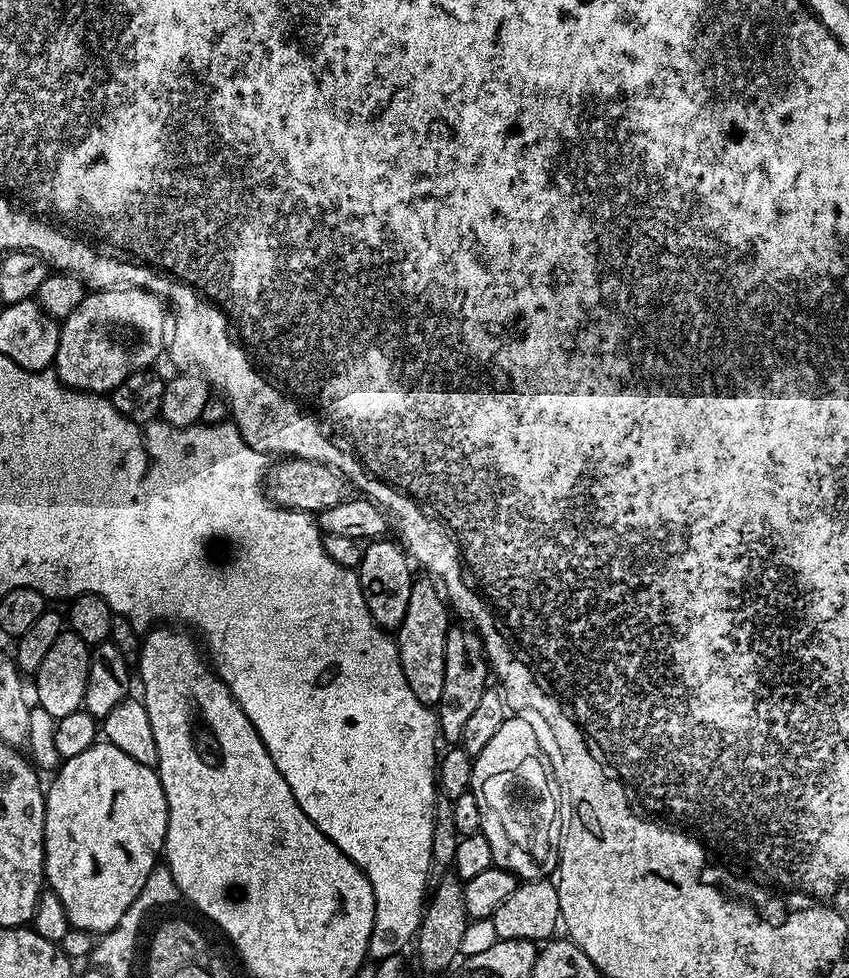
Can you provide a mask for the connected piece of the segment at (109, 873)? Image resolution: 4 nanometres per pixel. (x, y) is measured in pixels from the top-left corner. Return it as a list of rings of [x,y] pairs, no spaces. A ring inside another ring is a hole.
[[[107,742],[96,743],[59,766],[44,797],[44,879],[62,898],[71,927],[103,934],[118,926],[161,859],[168,829],[166,794],[155,768],[134,762],[130,754],[122,754],[118,746]]]

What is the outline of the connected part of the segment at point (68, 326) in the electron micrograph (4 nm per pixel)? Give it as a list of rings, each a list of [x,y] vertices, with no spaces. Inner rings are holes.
[[[144,288],[89,291],[78,310],[74,310],[74,314],[60,324],[54,365],[57,378],[64,383],[64,387],[74,388],[78,392],[110,394],[122,382],[126,382],[130,374],[151,369],[160,351],[166,348],[170,312],[164,309],[164,304],[161,297]]]

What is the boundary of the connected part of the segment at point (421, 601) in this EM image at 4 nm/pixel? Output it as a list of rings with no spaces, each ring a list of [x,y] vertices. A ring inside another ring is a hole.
[[[416,578],[412,581],[406,618],[402,618],[402,626],[398,629],[398,647],[402,674],[406,674],[410,690],[414,690],[414,698],[418,698],[418,702],[423,704],[436,706],[440,703],[442,686],[446,682],[446,642],[450,627],[450,608],[441,589],[431,579],[423,579]]]

